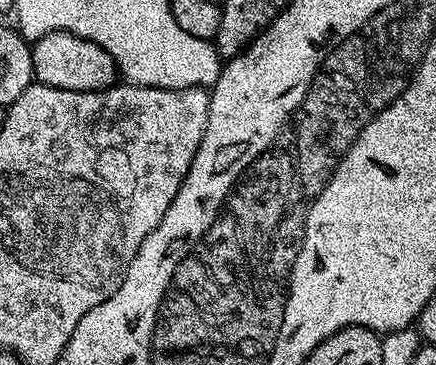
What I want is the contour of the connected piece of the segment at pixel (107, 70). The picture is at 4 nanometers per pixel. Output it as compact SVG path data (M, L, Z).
M48 33L39 37L31 50L32 72L39 84L79 93L95 93L117 84L118 70L114 59L90 39L82 39L73 33Z

